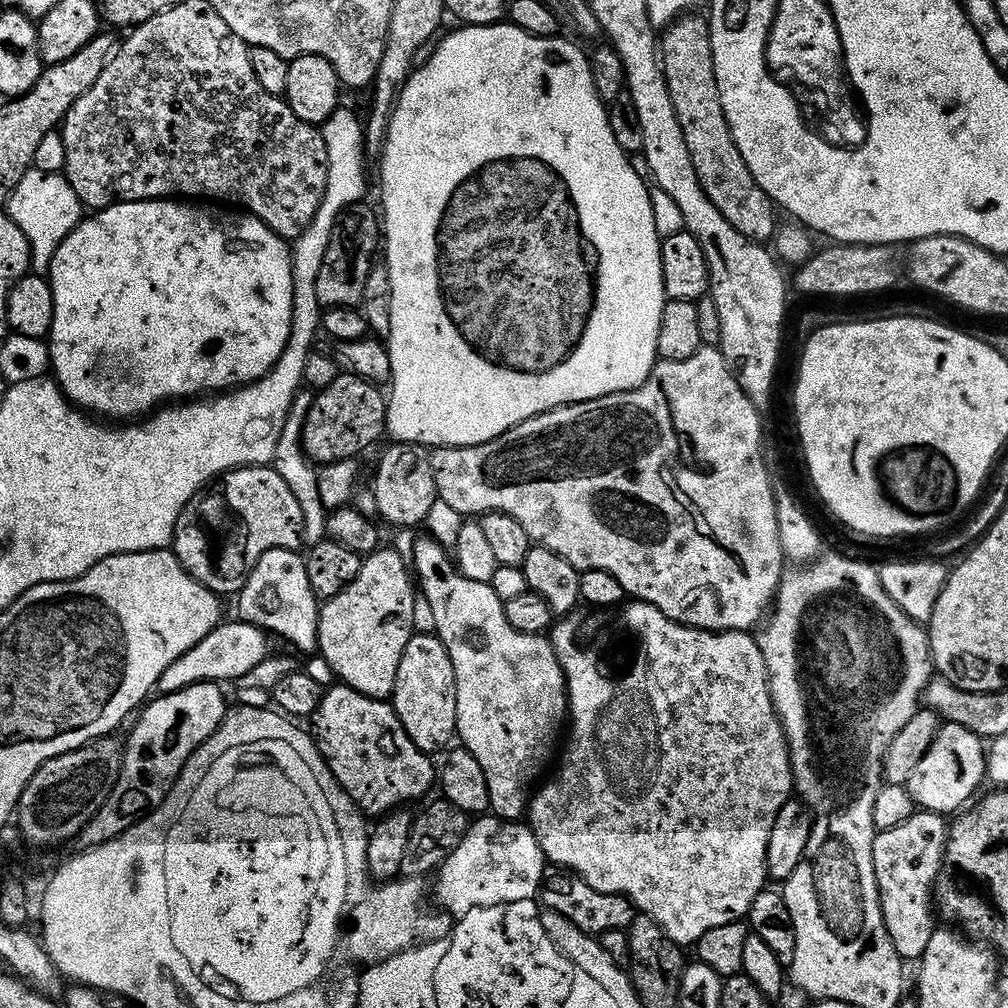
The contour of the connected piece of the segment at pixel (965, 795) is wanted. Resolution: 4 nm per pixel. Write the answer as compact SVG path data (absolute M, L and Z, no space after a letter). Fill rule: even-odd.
M944 722L937 727L936 736L930 742L926 754L918 760L918 766L914 766L909 774L906 787L912 796L913 805L919 806L923 811L955 813L977 795L976 787L985 783L987 771L988 757L982 737Z

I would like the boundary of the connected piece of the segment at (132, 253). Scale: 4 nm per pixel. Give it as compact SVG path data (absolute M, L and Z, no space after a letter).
M180 198L121 200L119 204L85 215L76 228L66 234L53 254L46 275L54 294L54 318L46 337L48 363L51 371L56 371L54 379L60 385L60 391L77 409L100 418L117 416L120 419L117 421L128 422L177 398L215 394L242 384L251 384L253 380L263 378L284 353L292 332L292 250L289 241L270 230L266 222L243 210L233 211L236 212L233 216L215 216L210 209L199 208L196 204L199 203L185 202Z

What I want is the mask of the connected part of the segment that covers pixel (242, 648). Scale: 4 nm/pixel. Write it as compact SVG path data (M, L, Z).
M241 620L223 621L213 627L205 638L200 639L198 643L184 651L162 672L156 687L157 691L162 694L177 692L178 689L182 689L186 685L196 684L202 680L234 682L242 674L256 666L258 662L262 662L269 656L271 648L268 640L270 641L269 635L256 624Z

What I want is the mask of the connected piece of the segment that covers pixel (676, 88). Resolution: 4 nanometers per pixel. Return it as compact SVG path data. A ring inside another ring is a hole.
M700 14L677 16L659 37L658 55L664 68L666 90L670 90L670 102L674 102L674 114L678 114L678 126L682 126L682 138L686 138L690 150L690 162L694 162L694 174L698 174L706 198L722 210L722 218L726 218L738 234L746 234L751 240L771 241L778 227L778 208L766 190L758 186L754 174L750 174L750 166L746 166L726 122L714 78L707 19Z

